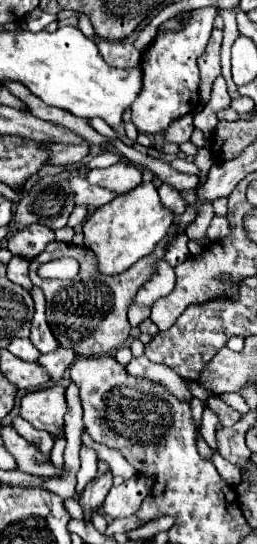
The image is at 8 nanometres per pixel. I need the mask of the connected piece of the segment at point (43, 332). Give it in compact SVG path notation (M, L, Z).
M31 288L31 296L33 296L33 302L35 302L35 316L33 316L33 324L31 324L31 342L35 344L35 348L41 352L41 354L47 354L47 352L53 352L59 344L57 340L53 338L51 334L51 328L45 320L45 300L43 300L43 292L39 292L39 288Z

